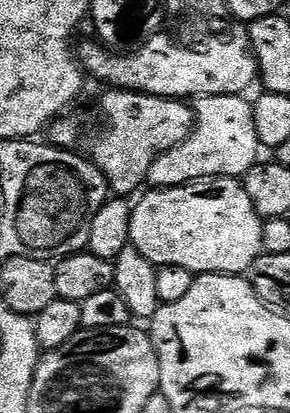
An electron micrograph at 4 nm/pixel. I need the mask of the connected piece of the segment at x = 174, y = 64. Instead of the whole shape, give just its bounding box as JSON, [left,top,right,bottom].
[79,38,259,100]

